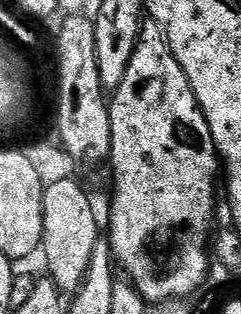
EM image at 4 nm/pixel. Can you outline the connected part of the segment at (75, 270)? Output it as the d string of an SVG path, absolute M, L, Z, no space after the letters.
M68 178L46 187L42 194L44 225L40 255L46 258L49 278L54 280L58 290L63 293L77 292L88 273L92 253L100 242L94 203L80 186L77 180Z

